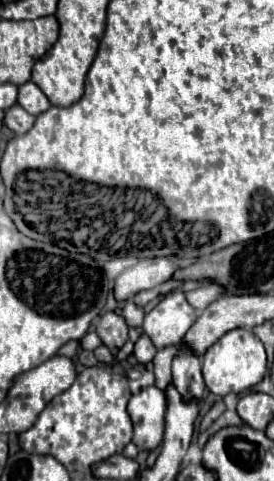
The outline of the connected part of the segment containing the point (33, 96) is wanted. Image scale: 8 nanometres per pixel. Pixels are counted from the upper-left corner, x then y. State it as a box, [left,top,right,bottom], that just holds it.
[17,83,51,115]

